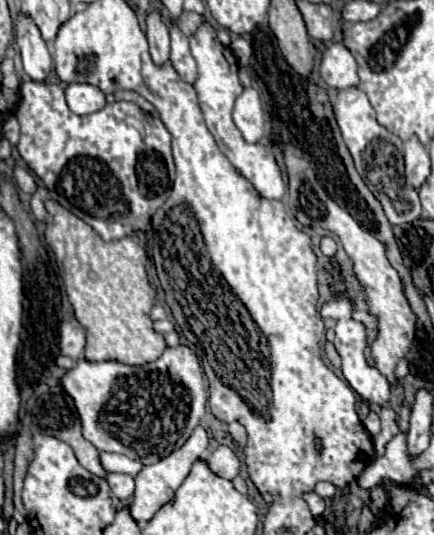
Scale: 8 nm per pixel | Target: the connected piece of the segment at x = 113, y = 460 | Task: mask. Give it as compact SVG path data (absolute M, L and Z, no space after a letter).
M100 453L100 461L102 461L102 467L110 473L110 471L116 471L116 473L128 473L132 477L138 475L138 471L142 469L142 463L140 461L134 461L134 459L128 459L126 455L120 455L120 453Z

